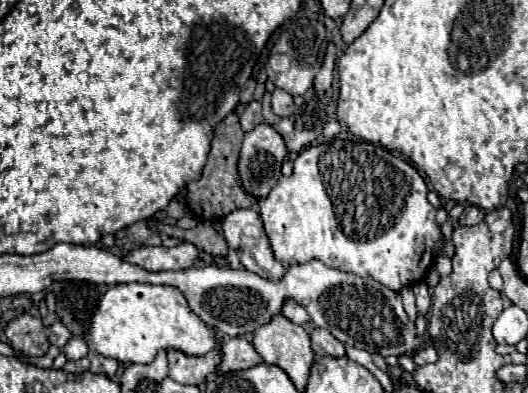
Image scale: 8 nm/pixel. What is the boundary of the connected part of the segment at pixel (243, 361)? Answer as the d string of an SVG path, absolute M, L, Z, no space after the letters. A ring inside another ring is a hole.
M233 337L223 343L223 361L217 373L229 373L239 369L249 369L263 363L261 355L255 351L253 343L245 337Z

